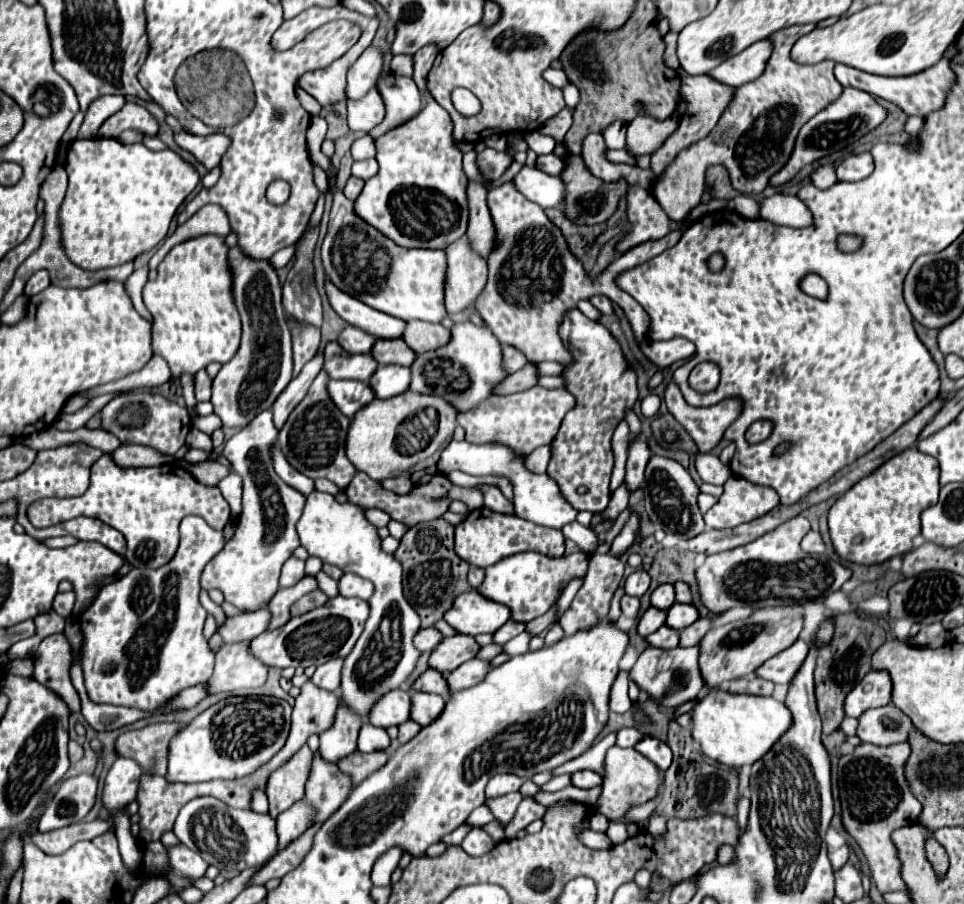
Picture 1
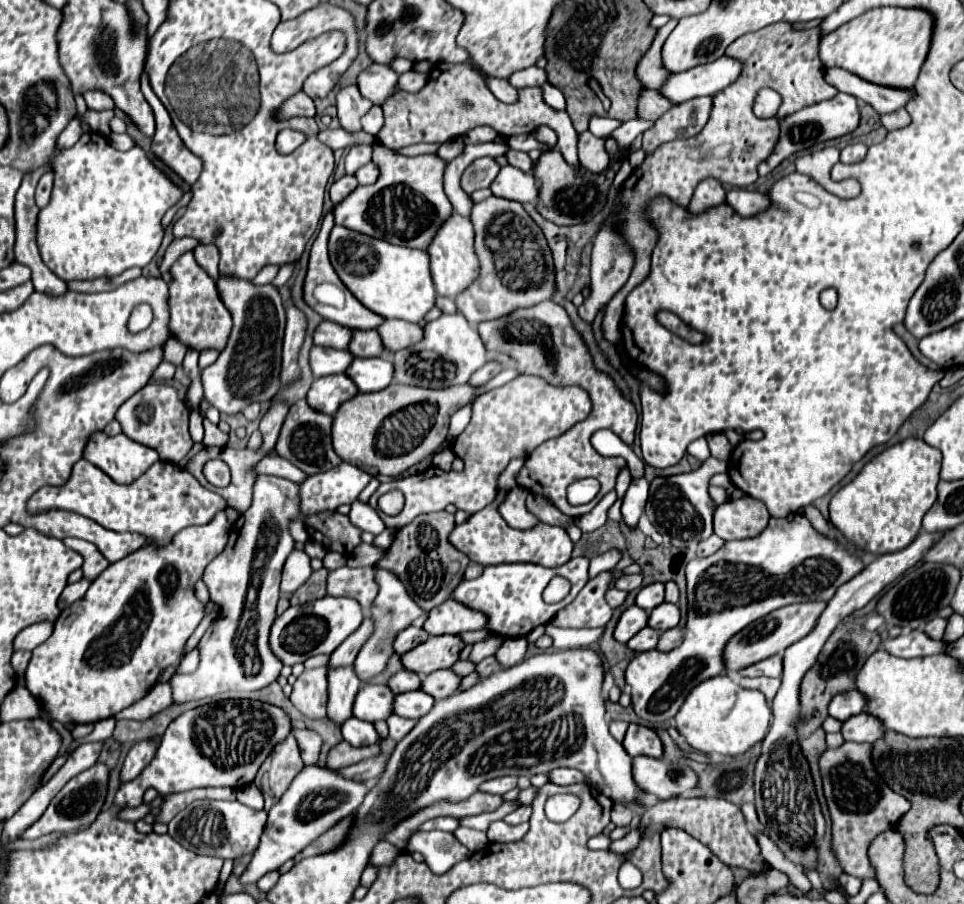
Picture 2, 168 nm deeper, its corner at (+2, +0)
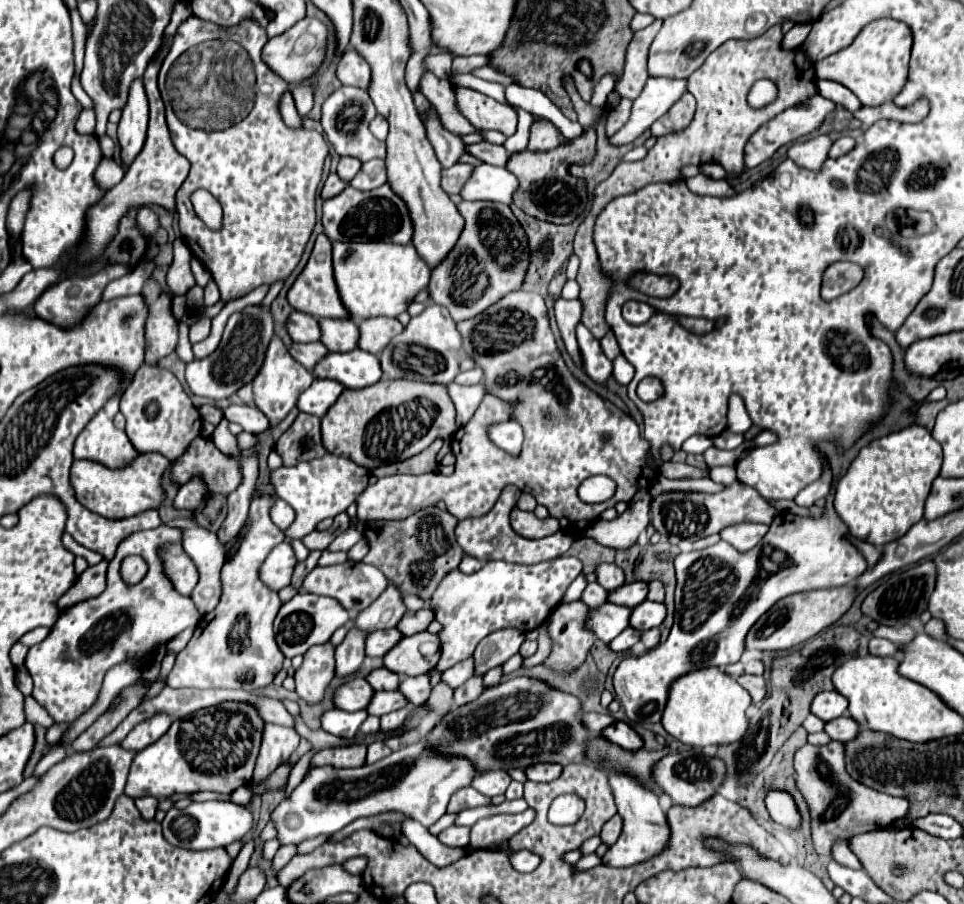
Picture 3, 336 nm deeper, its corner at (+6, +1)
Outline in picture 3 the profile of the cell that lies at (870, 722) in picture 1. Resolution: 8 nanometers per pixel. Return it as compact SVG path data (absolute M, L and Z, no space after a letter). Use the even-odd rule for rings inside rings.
M841 715L841 717L825 723L825 733L827 733L833 741L847 743L847 741L851 741L851 739L857 737L859 725L857 725L849 715Z

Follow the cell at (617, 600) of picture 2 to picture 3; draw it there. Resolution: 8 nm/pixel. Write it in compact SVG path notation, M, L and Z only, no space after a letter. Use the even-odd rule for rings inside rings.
M587 583L583 595L581 595L581 601L587 605L587 607L599 607L607 601L607 591L599 585L599 583Z

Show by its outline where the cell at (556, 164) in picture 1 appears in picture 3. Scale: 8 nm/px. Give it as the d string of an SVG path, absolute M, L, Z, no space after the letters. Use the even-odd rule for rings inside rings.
M485 141L467 145L467 153L481 159L483 163L497 165L497 167L505 167L505 163L509 159L509 153L501 145L491 145L491 143L485 143Z

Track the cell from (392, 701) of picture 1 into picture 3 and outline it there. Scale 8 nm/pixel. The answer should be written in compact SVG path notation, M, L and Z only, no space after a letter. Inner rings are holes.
M355 677L335 689L333 703L343 711L361 711L369 705L371 697L373 697L371 685L367 685L365 679Z

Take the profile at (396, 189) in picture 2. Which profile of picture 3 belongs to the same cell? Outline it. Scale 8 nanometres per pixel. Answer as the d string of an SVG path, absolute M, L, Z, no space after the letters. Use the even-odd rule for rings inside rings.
M387 183L375 191L357 191L353 187L345 187L343 193L339 193L333 199L327 199L323 203L323 219L321 221L323 221L325 235L331 241L389 241L389 243L405 245L405 243L411 243L411 233L413 233L413 225L411 225L411 219L409 219L403 199L397 197Z

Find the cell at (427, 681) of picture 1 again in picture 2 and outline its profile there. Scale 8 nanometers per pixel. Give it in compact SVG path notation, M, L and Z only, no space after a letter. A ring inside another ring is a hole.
M401 670L397 672L391 680L389 680L389 688L395 692L395 694L401 694L401 692L409 692L409 690L419 690L421 688L421 680L415 672L411 670Z

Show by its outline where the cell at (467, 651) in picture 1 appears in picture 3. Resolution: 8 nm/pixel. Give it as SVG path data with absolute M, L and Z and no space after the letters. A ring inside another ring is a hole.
M421 631L411 637L403 637L387 655L383 665L397 675L423 675L439 661L439 637Z

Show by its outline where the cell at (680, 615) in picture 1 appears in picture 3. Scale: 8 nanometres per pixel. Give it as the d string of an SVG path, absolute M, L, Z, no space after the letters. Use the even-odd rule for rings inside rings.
M643 601L631 611L629 625L635 627L637 631L647 631L653 627L659 627L665 619L665 605L663 603L653 603L653 601Z

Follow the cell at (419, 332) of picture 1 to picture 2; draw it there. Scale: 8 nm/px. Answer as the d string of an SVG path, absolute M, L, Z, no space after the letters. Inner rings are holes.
M385 320L385 324L379 326L377 332L381 334L381 340L389 352L387 356L397 350L409 348L411 344L417 344L423 338L423 328L407 320Z

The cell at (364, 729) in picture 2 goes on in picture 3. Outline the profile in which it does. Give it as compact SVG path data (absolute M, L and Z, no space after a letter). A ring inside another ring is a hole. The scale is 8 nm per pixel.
M329 709L321 715L321 729L337 735L337 737L345 737L345 739L353 739L359 725L367 719L367 711L355 711L355 713L347 713L341 709Z

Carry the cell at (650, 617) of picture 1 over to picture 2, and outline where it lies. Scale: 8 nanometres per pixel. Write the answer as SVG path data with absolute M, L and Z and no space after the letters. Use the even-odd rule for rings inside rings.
M629 606L623 612L623 616L621 616L621 620L619 620L617 628L615 628L615 638L619 642L631 640L631 636L635 636L635 632L639 632L639 630L643 630L647 626L647 616L649 616L649 612L641 610L639 606Z

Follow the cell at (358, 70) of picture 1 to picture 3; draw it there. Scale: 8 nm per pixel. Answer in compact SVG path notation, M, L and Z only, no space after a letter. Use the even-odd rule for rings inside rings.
M341 87L325 99L321 107L321 125L327 141L331 143L339 157L355 157L361 163L369 159L385 159L385 143L375 139L375 135L369 131L369 123L375 115L377 111L375 105L371 103L371 97L367 95L367 91L359 87ZM347 107L355 107L359 111L343 111Z

